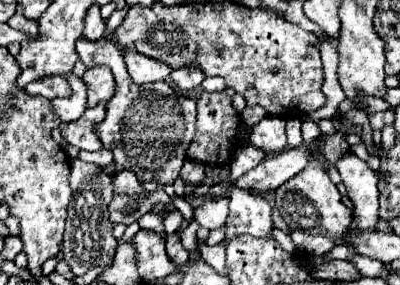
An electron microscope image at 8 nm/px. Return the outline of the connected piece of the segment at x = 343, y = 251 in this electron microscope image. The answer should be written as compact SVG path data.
M344 243L344 245L336 245L328 255L332 259L348 259L348 257L354 257L354 253L356 253L356 249L352 245Z

